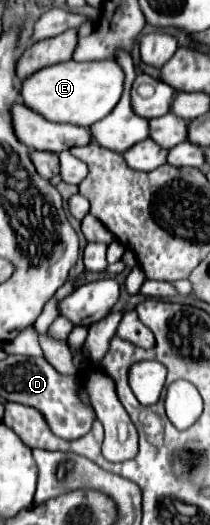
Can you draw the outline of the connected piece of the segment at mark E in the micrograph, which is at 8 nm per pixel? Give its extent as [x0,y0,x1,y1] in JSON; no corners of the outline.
[20,59,126,127]

